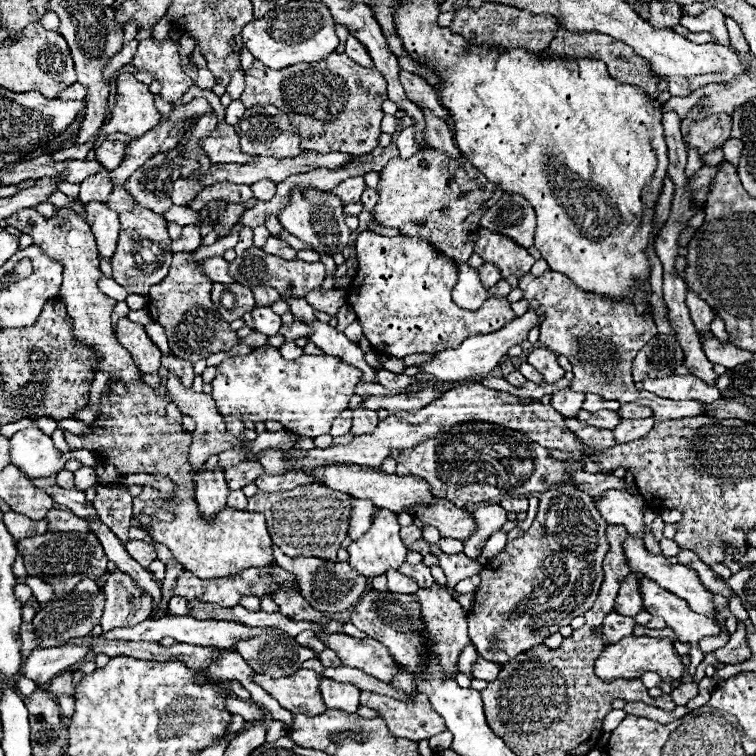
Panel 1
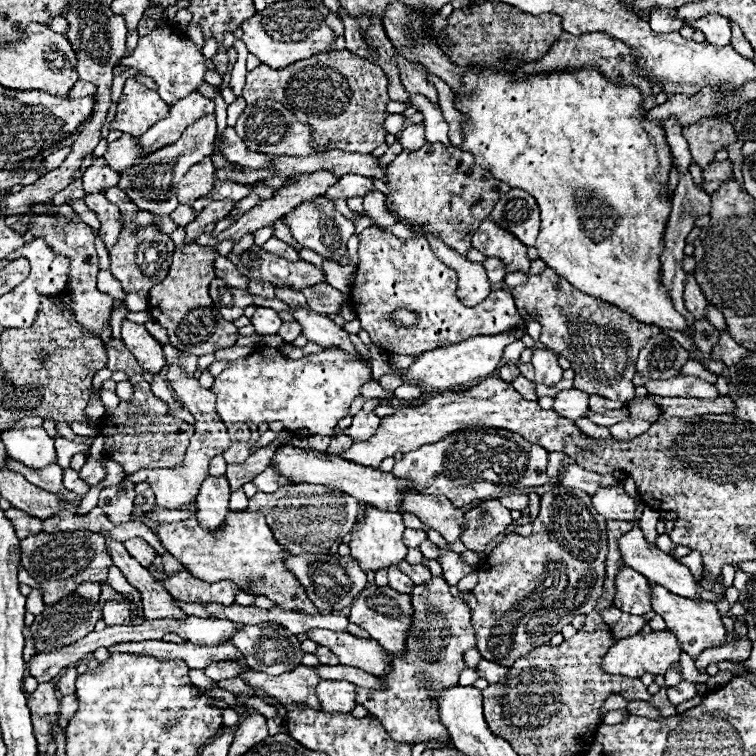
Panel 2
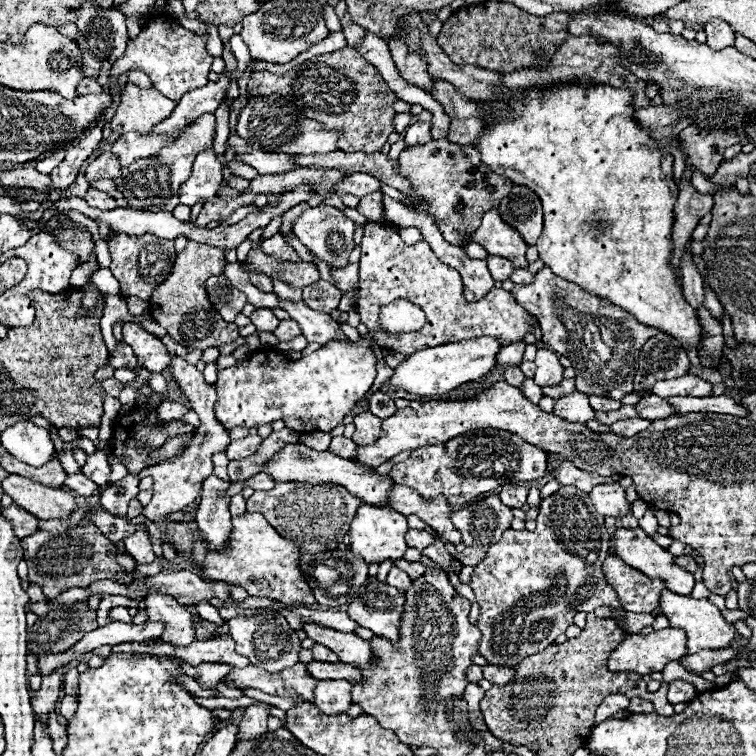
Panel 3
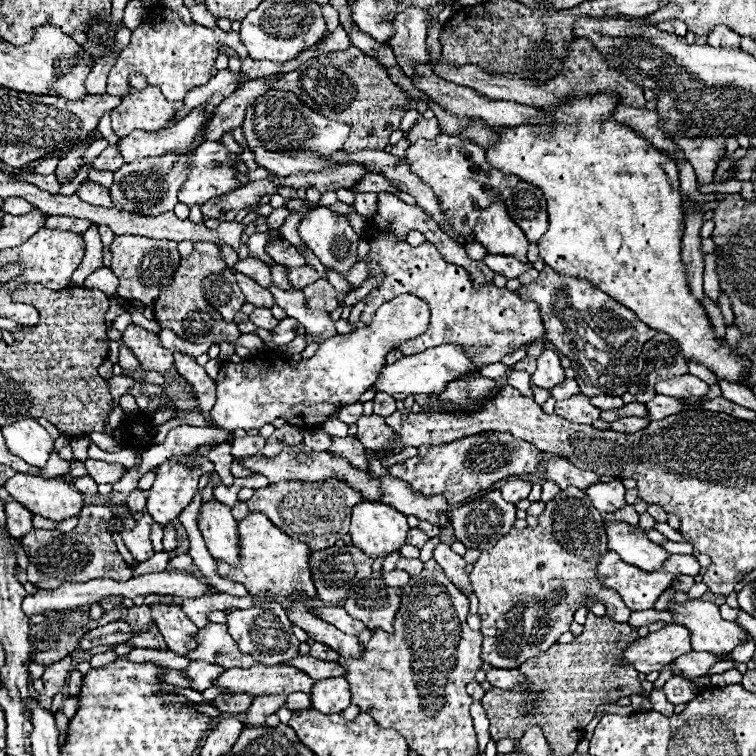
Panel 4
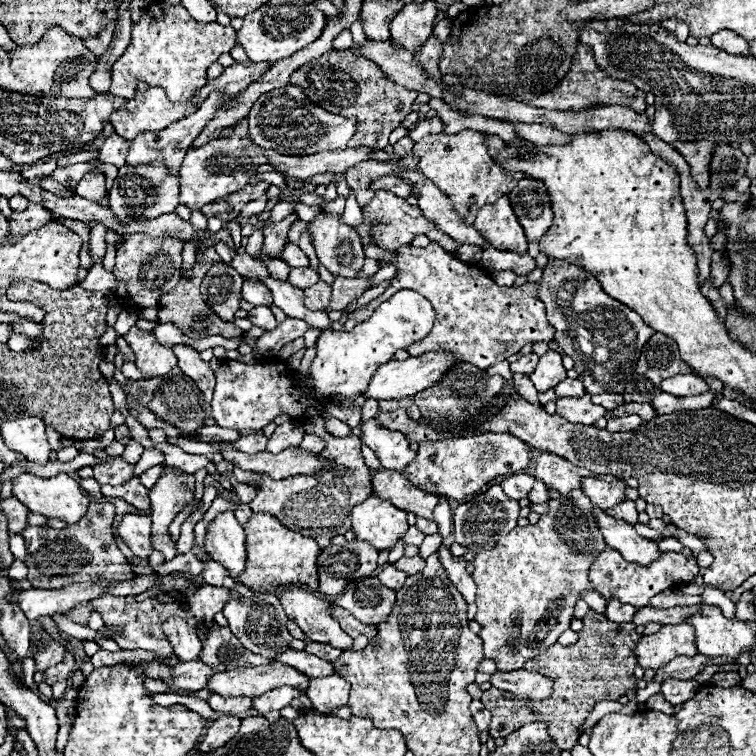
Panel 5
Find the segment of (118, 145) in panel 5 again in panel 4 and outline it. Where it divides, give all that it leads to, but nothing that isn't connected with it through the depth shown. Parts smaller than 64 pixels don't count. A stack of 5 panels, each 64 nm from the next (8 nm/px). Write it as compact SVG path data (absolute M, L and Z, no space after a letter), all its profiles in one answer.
M108 144L104 148L104 152L94 160L94 168L96 170L110 170L110 172L116 172L120 166L124 164L120 152L118 152L118 146L116 144Z

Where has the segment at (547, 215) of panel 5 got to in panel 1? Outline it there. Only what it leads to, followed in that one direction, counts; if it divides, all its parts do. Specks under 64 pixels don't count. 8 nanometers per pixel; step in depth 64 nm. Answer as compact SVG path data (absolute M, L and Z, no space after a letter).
M504 194L480 220L482 228L496 230L516 244L530 248L534 246L536 212L522 194Z

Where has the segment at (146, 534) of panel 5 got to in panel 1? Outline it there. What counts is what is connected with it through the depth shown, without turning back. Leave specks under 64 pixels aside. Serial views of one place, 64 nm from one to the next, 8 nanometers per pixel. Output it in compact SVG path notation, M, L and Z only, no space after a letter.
M128 540L126 542L126 550L144 568L148 568L152 560L156 560L156 548L150 546L150 544L146 544L144 540Z

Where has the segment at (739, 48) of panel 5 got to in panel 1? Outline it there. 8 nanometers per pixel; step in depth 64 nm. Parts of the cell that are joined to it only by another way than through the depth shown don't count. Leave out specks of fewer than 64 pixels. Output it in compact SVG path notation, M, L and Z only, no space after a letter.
M708 8L706 12L702 12L702 16L682 16L680 24L690 32L710 32L718 44L728 44L724 14L716 8Z

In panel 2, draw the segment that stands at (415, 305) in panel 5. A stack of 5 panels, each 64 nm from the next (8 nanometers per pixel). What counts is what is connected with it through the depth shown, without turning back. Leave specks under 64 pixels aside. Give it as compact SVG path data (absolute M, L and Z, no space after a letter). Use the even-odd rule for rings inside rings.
M398 308L398 310L390 312L390 318L394 324L406 324L406 326L416 324L420 320L420 316L416 312L410 312L408 308ZM260 346L248 358L232 360L230 366L220 376L216 376L212 384L212 392L218 396L216 412L224 424L282 422L286 430L300 436L310 436L310 434L332 436L336 424L348 414L350 404L354 402L356 396L360 396L362 386L370 380L372 380L372 362L350 356L348 352L342 352L340 348L326 348L318 354L308 354L300 360L286 360L278 348Z

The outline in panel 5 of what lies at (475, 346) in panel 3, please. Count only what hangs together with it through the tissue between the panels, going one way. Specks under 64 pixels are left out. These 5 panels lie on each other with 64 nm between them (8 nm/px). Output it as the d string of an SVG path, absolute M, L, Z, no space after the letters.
M442 350L426 352L420 358L408 358L404 362L390 360L374 372L368 388L362 394L366 398L374 398L374 400L402 400L404 396L414 396L416 392L422 392L422 390L430 388L434 382L438 382L442 378L442 374L448 372L448 368L452 368L456 364L456 360L458 358L454 358L452 354L446 354Z

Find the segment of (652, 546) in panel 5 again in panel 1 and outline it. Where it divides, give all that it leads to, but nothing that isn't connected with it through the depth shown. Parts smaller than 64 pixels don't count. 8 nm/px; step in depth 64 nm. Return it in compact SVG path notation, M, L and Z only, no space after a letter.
M628 536L628 538L624 540L624 554L626 554L626 560L628 560L628 564L630 564L632 570L642 572L644 576L648 576L650 580L654 580L656 584L660 584L660 586L666 588L668 592L674 592L678 598L686 600L694 612L714 614L712 592L708 592L708 590L702 586L696 570L692 570L692 568L688 568L688 566L684 566L684 564L672 564L672 562L668 562L668 556L648 552L646 546L644 546L644 542L642 542L640 538L634 538L634 536Z

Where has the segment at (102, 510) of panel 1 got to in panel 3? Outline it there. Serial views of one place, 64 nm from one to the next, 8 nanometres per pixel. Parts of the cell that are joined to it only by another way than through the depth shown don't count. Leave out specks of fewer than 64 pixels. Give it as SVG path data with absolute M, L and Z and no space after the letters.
M128 474L120 482L108 486L108 490L100 494L102 508L114 516L124 516L128 510L128 502L140 492L138 482L140 478L136 474Z

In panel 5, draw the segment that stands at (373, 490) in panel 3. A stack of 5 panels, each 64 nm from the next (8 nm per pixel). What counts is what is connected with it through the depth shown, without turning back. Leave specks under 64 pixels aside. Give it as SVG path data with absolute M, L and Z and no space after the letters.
M218 442L218 444L224 460L232 462L242 470L266 474L274 480L282 480L286 476L298 476L298 474L316 474L322 468L322 458L318 454L304 452L298 446L296 448L290 446L280 454L270 454L270 452L244 454L244 452L234 452L234 446L230 442Z

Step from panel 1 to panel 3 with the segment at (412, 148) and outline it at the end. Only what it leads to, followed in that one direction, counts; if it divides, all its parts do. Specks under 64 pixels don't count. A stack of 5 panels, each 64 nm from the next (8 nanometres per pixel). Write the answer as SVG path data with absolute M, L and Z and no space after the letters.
M416 122L412 126L406 128L406 134L404 134L404 140L408 146L414 146L414 144L422 144L426 140L432 140L432 134L430 134L430 122Z

